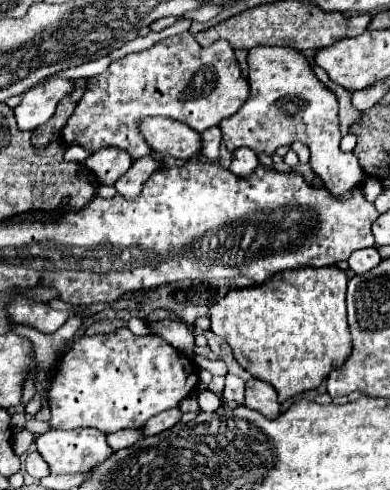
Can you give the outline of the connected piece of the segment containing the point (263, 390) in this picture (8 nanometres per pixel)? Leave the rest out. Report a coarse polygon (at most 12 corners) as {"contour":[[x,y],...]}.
{"contour":[[246,381],[244,405],[268,419],[280,415],[276,389]]}

